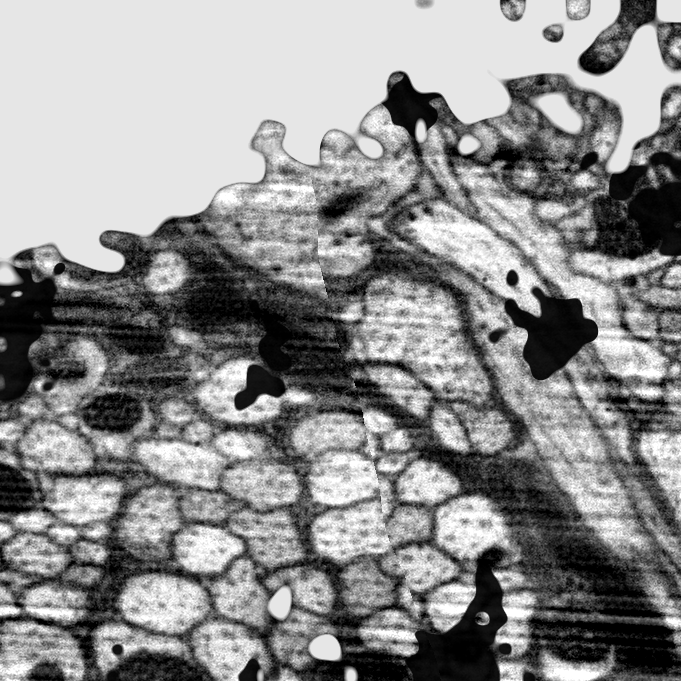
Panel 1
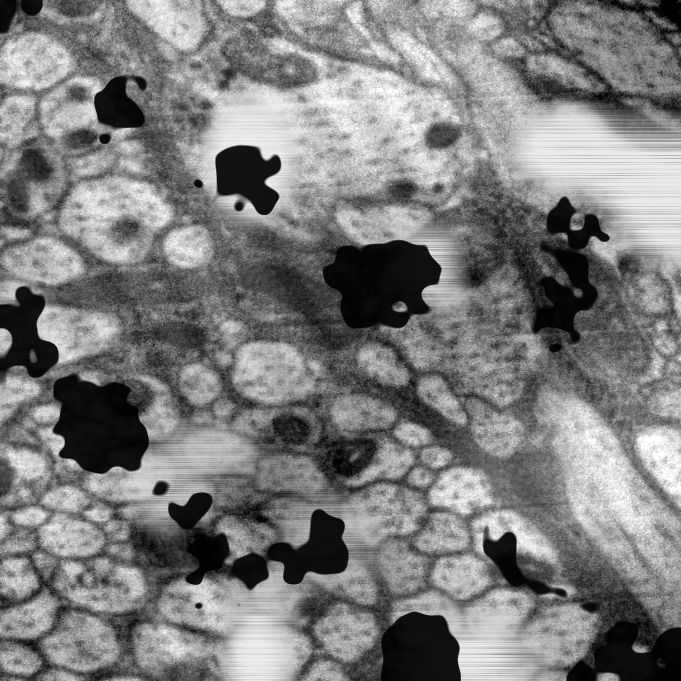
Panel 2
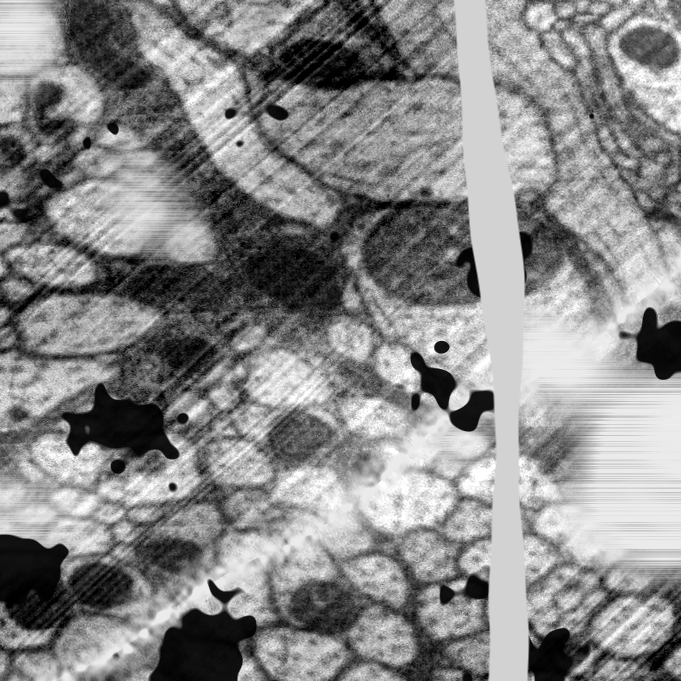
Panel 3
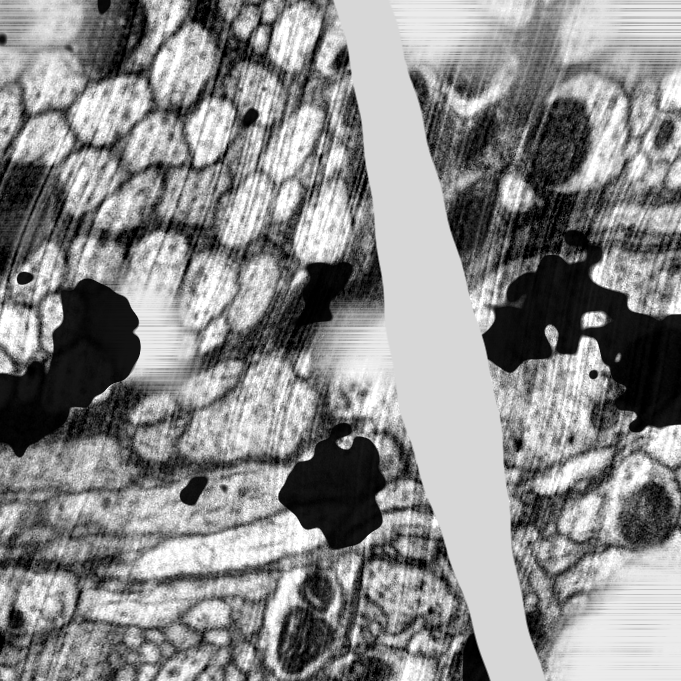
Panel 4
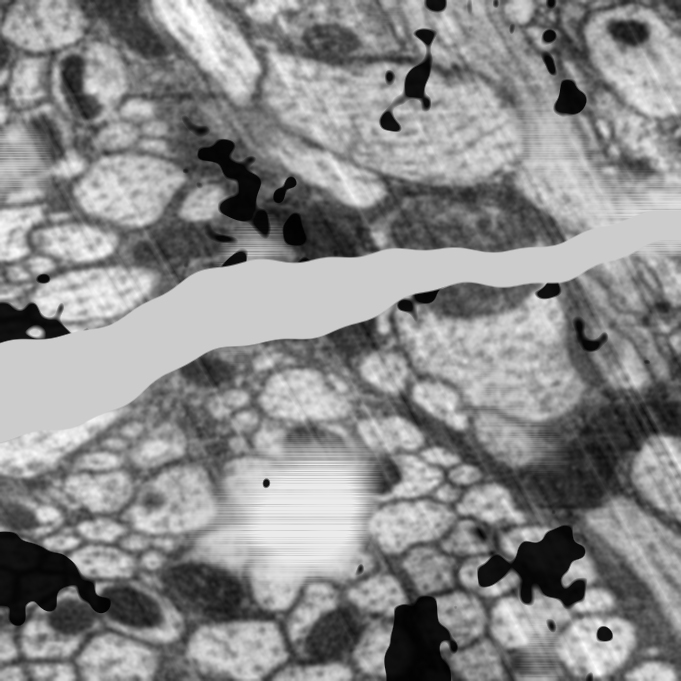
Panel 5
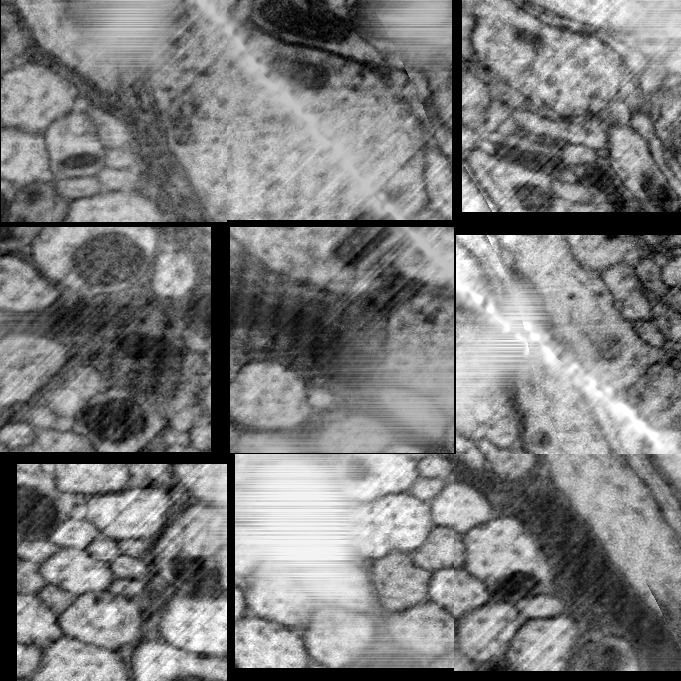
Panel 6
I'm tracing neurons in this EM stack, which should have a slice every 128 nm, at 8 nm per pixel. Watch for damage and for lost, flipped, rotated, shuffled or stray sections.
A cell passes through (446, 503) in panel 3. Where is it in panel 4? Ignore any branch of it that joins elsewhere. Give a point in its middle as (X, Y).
(158, 260)

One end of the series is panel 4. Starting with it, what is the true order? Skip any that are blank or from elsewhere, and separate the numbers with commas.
4, 1, 6, 2, 5, 3

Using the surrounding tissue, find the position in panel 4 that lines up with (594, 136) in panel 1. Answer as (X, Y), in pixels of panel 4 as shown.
(394, 656)

